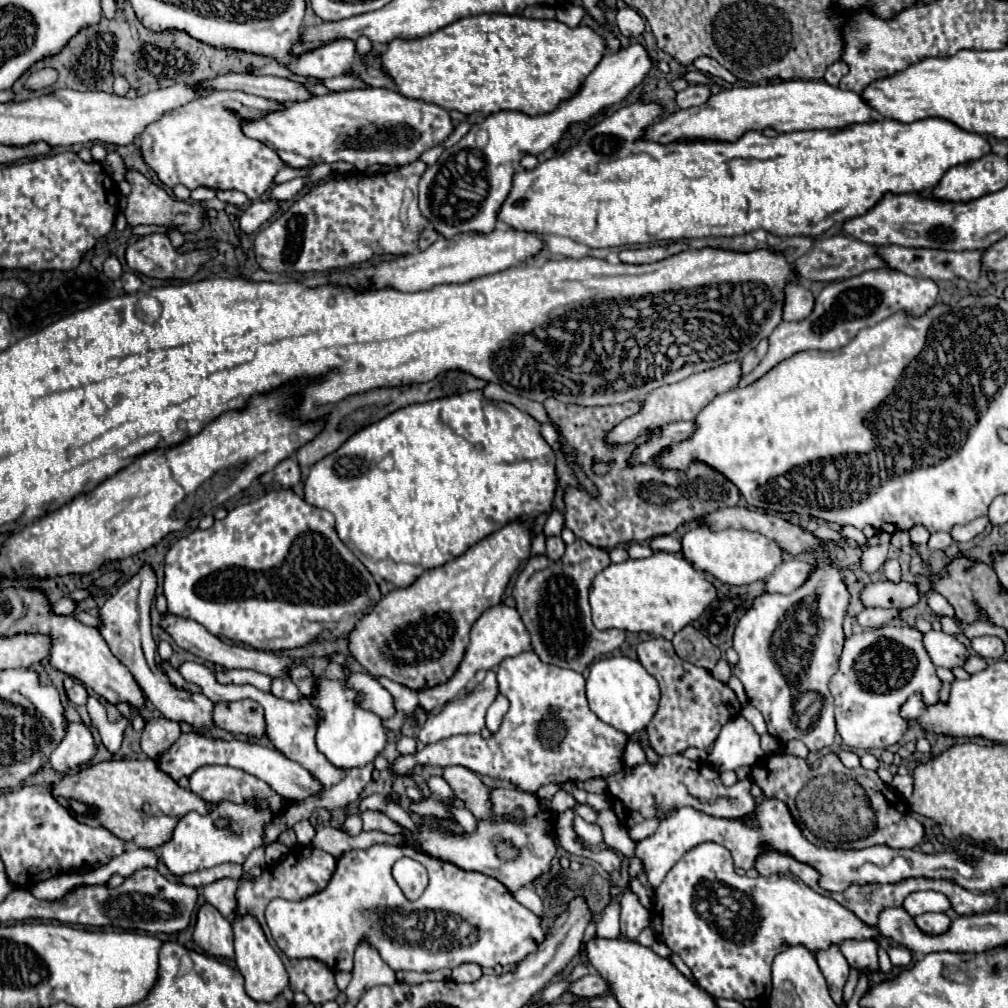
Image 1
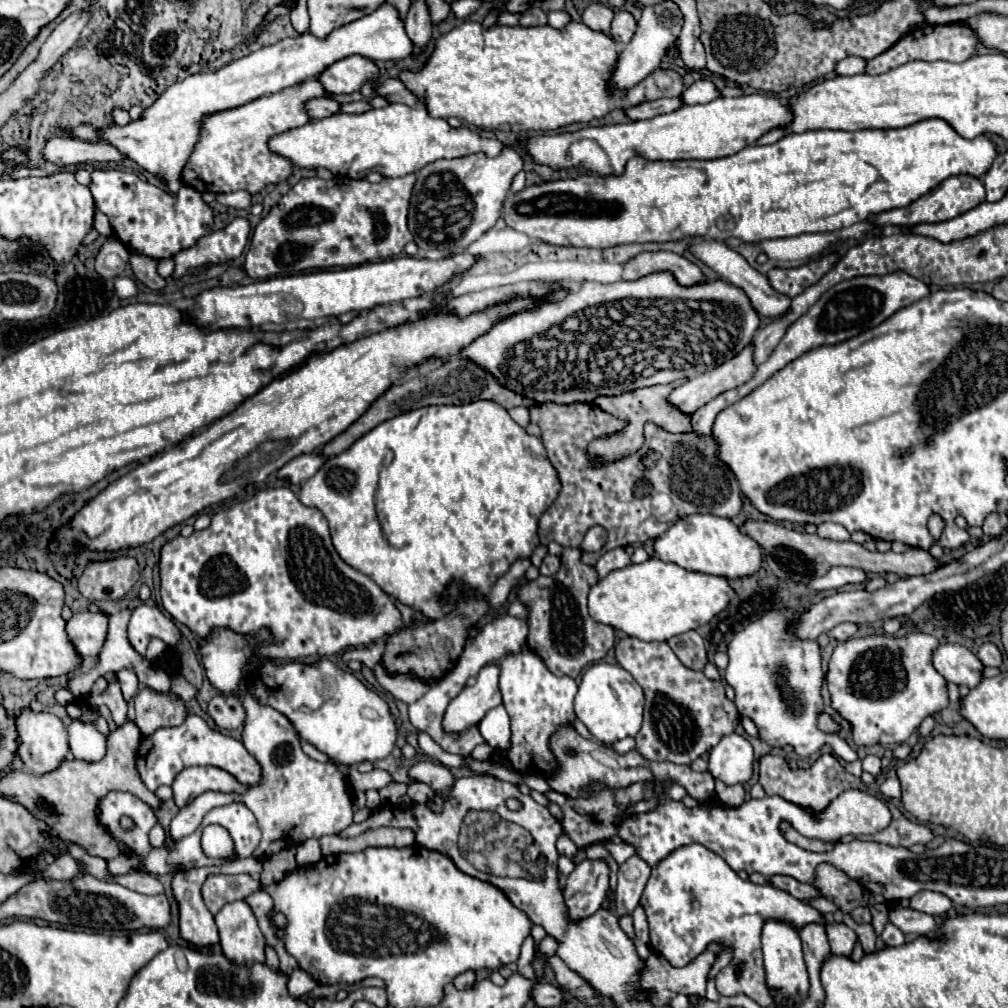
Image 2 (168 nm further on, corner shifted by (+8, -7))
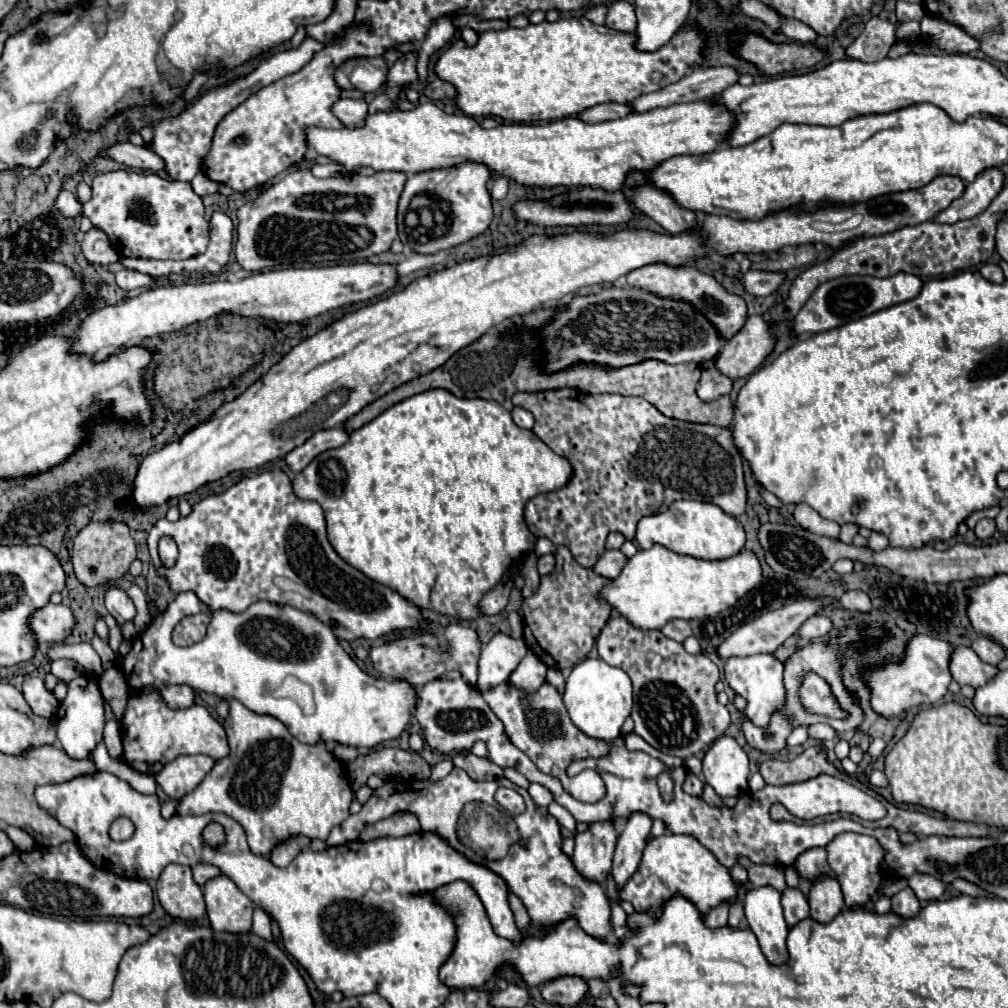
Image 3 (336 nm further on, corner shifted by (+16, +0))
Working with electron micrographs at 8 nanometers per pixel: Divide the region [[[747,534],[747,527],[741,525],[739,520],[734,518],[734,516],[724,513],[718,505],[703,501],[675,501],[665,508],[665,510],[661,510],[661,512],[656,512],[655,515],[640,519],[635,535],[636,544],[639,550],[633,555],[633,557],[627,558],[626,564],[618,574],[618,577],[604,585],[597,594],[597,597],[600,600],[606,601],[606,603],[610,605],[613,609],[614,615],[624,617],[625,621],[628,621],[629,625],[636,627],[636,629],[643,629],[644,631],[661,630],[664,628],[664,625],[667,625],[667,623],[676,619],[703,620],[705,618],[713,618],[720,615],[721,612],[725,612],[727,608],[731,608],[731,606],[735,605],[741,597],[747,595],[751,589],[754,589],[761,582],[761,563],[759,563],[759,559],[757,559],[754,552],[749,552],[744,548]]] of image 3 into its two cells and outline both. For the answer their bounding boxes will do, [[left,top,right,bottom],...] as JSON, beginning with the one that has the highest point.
[[635,500,747,561],[597,545,761,630]]

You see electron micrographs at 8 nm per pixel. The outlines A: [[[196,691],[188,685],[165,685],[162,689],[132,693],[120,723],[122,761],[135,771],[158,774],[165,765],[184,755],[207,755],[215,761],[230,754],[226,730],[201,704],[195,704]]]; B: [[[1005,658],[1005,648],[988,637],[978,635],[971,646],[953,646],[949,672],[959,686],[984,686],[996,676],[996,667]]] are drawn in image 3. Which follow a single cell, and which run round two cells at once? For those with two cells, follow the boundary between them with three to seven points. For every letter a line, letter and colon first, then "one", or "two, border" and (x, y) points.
A: two, border (156, 691), (169, 708), (185, 708), (194, 704)
B: two, border (971, 646), (982, 660), (995, 666)

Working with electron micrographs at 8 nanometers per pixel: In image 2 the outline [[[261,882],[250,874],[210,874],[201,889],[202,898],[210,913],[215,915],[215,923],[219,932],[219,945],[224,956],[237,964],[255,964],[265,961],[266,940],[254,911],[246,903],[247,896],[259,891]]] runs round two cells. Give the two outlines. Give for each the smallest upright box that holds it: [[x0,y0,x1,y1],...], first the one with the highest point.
[[201,874,261,915],[215,899,266,964]]

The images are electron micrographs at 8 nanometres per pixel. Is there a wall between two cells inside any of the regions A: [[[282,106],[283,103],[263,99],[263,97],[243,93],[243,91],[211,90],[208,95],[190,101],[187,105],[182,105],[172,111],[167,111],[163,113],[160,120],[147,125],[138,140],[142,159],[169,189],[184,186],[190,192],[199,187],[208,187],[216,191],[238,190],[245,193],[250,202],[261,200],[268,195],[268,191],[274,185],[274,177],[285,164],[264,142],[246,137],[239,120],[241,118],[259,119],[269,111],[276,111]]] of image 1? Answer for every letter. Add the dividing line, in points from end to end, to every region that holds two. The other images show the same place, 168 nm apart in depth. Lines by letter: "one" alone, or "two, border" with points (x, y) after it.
A: one

